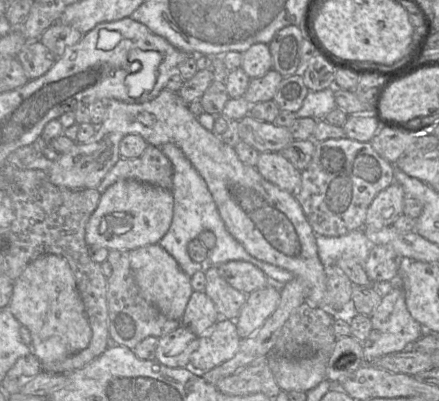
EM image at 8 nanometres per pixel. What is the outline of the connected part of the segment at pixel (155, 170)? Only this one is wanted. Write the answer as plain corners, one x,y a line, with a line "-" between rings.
148,144
140,157
121,158
96,189
102,194
117,181
125,179
133,179
172,190
173,166
159,148

